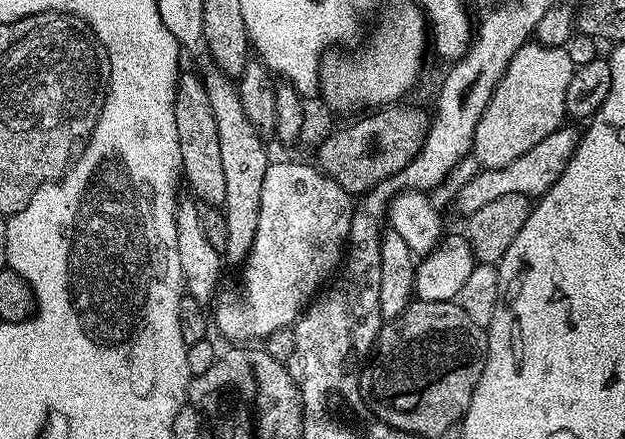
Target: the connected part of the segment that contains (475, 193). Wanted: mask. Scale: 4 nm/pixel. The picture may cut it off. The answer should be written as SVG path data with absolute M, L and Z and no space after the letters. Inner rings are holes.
M564 124L558 126L553 132L549 132L549 136L545 136L545 140L533 144L533 148L529 148L529 152L525 152L525 156L517 156L517 160L513 160L513 164L505 164L505 168L493 168L492 170L476 169L474 176L466 184L458 187L456 194L459 195L455 198L456 208L463 213L463 216L469 216L473 212L485 208L485 204L497 200L497 196L525 194L535 200L542 198L545 192L549 192L549 188L557 180L557 176L561 176L561 172L565 172L565 164L569 164L580 137L578 129L575 131L570 124Z

